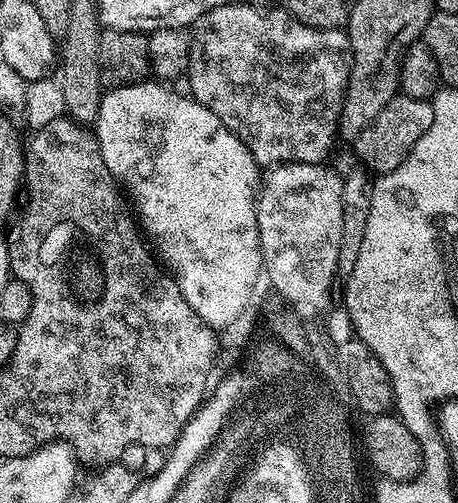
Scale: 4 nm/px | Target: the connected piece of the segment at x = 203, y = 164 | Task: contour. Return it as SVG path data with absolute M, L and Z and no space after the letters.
M146 80L136 82L134 86L115 86L106 89L101 96L101 107L95 123L95 137L101 149L103 164L113 173L114 178L122 187L129 186L128 197L131 202L131 197L133 197L133 202L137 205L138 212L141 213L140 229L147 235L156 257L164 263L169 274L177 282L190 308L208 326L214 328L229 326L236 318L238 321L245 313L245 306L254 297L252 296L253 285L256 284L257 277L260 279L263 274L259 228L257 227L257 207L255 205L255 187L259 182L259 167L257 161L251 156L251 152L225 127L223 120L219 120L219 116L215 116L215 112L211 112L203 104L196 102L192 96L179 94L176 90L157 80Z

